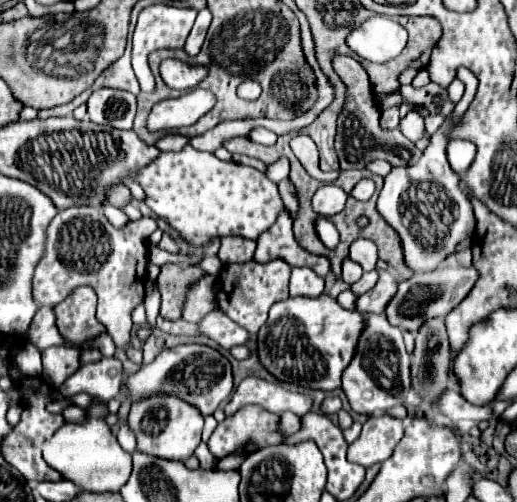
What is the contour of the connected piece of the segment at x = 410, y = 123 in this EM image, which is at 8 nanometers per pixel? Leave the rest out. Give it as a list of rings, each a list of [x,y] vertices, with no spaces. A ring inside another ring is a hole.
[[[408,112],[408,116],[400,122],[398,126],[402,130],[404,136],[408,136],[412,142],[420,140],[426,136],[426,128],[424,128],[424,118],[418,116],[416,112]]]

